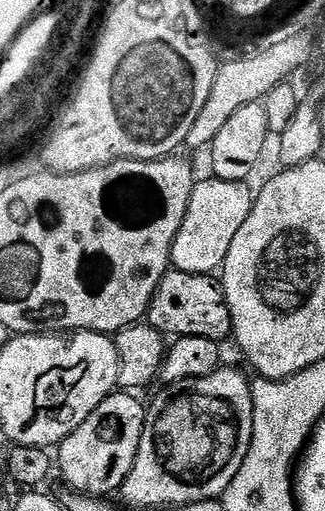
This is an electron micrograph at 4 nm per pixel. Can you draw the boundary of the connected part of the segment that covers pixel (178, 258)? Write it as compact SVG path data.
M207 176L203 182L202 179L195 181L184 224L180 224L180 232L176 232L176 240L170 249L173 269L209 275L221 271L228 248L232 248L232 240L236 240L236 232L240 232L244 220L248 220L254 207L256 194L248 187L246 182L220 180L213 176Z

